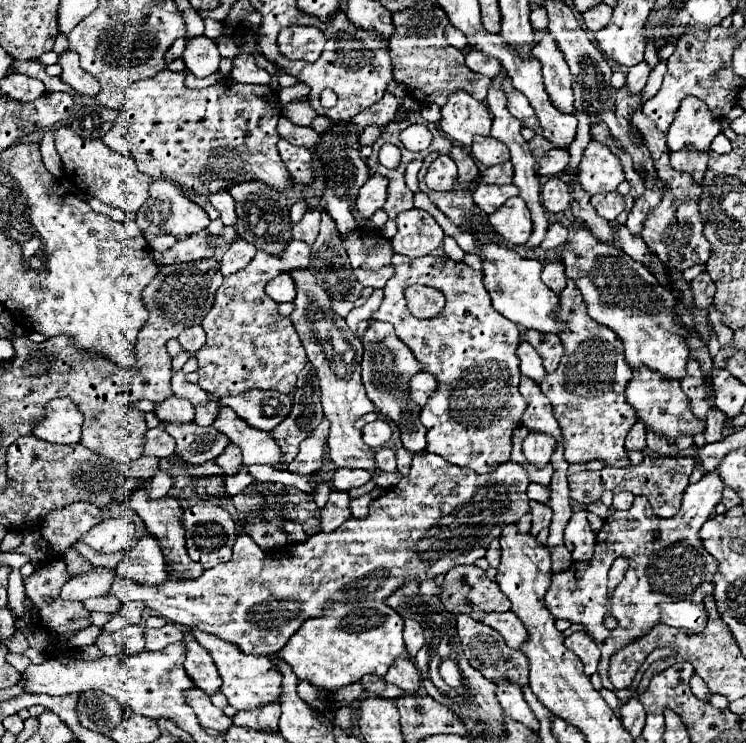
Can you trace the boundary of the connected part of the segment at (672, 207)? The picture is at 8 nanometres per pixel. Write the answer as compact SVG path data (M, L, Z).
M665 152L659 160L655 160L655 170L659 178L663 178L671 186L671 190L663 194L661 204L645 220L641 238L647 242L649 250L655 252L657 258L669 268L687 270L695 264L705 264L711 256L711 248L707 238L703 236L703 224L697 212L697 202L691 202L691 200L699 200L701 184L693 182L689 174L677 174L669 164L669 152Z

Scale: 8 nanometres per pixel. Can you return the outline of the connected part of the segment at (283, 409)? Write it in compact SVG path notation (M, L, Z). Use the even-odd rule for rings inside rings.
M249 390L239 396L227 396L219 400L219 404L229 406L249 426L263 432L271 432L291 412L291 398L287 394L271 390Z

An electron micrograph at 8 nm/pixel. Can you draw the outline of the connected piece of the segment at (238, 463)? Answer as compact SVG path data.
M229 444L221 456L217 456L217 466L225 472L225 476L235 476L243 466L242 452L239 446Z

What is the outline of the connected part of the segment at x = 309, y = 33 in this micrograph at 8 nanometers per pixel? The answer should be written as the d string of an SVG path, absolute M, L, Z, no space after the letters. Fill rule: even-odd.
M289 26L279 32L279 52L289 60L315 62L321 56L325 38L315 26Z

